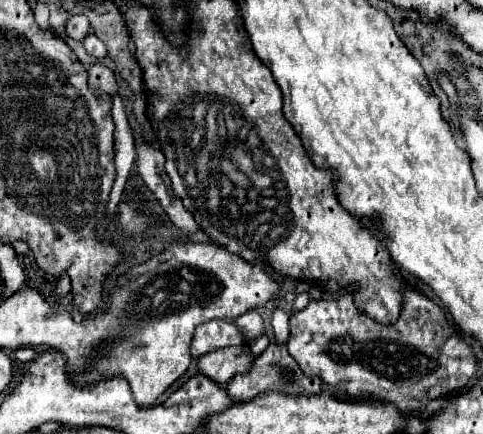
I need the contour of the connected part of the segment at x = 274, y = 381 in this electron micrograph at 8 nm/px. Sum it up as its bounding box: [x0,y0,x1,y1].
[226,343,320,401]

